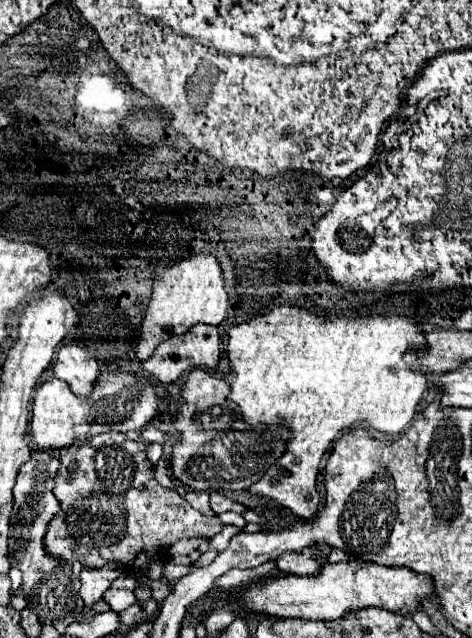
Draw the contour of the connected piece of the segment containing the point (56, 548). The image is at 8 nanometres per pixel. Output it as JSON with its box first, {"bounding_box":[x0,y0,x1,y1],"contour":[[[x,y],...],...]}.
{"bounding_box":[47,433,225,573],"contour":[[[101,433],[59,451],[61,469],[53,493],[61,501],[61,511],[47,529],[47,553],[65,561],[79,559],[89,569],[117,561],[125,571],[141,573],[149,561],[163,561],[165,551],[179,539],[213,537],[225,527],[217,515],[205,517],[175,489],[161,487],[145,449],[141,441],[131,441],[123,433]]]}

